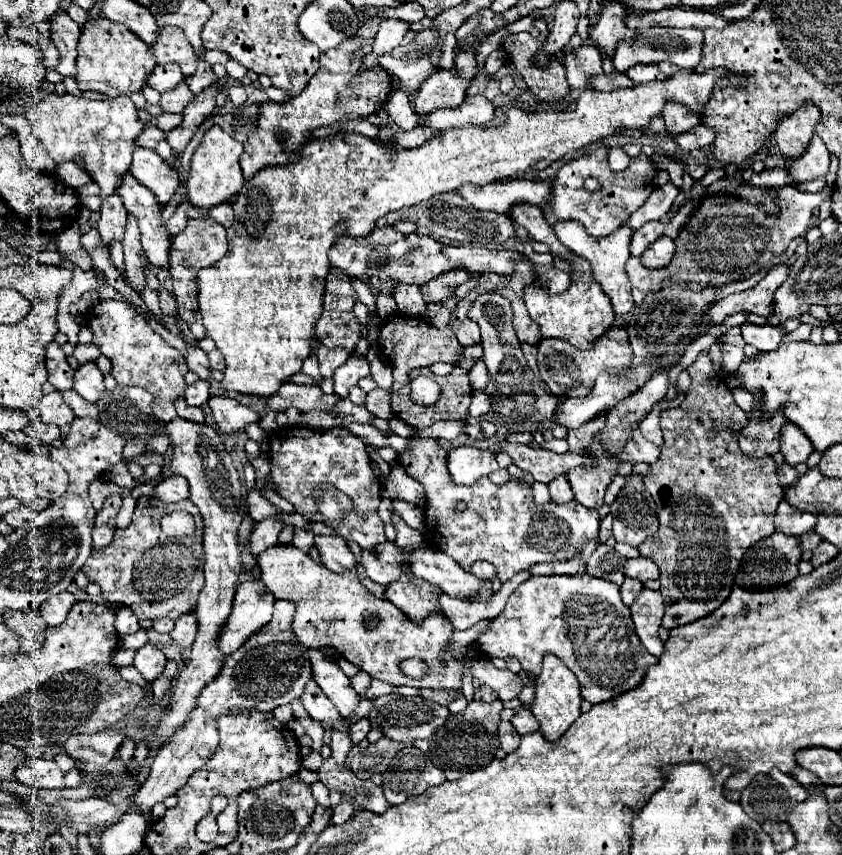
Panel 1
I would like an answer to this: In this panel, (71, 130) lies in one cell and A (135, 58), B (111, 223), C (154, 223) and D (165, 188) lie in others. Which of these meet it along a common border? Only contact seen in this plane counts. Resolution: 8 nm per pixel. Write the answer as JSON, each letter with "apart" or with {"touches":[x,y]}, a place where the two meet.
{"A":{"touches":[118,96]},"B":{"touches":[110,193]},"C":{"touches":[121,181]},"D":{"touches":[132,159]}}

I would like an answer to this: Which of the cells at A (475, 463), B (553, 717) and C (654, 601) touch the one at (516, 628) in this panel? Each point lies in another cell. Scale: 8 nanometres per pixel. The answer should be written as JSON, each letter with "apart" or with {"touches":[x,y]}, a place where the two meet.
{"A":"apart","B":{"touches":[565,666]},"C":{"touches":[638,636]}}

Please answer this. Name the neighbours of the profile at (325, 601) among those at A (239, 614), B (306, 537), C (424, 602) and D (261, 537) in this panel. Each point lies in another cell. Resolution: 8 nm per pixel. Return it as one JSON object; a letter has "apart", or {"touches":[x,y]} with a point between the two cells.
{"A":{"touches":[268,588]},"B":{"touches":[299,548]},"C":{"touches":[405,614]},"D":{"touches":[266,548]}}

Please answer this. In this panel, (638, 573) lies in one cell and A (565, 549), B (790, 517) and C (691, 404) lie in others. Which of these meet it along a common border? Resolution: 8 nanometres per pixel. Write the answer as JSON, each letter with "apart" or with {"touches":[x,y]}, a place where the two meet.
{"A":"apart","B":"apart","C":{"touches":[654,563]}}

